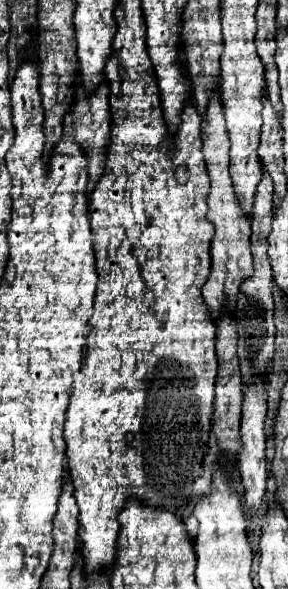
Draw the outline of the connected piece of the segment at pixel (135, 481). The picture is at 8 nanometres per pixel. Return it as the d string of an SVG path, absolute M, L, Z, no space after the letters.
M155 102L153 108L139 110L149 112L149 124L111 124L111 142L106 150L105 174L97 182L89 206L91 206L91 230L95 230L95 266L99 274L99 284L95 292L95 312L91 316L93 332L87 338L87 354L83 360L83 366L77 374L67 420L65 420L65 456L67 456L67 472L73 482L73 496L77 500L77 506L81 510L79 514L79 542L83 550L83 562L87 562L87 570L99 570L99 566L107 566L107 570L113 568L115 562L115 546L120 530L117 520L123 506L129 498L141 500L145 506L151 508L169 508L175 514L185 506L193 496L193 482L199 476L199 468L203 464L203 458L207 454L207 440L211 430L211 410L213 410L213 398L215 398L215 376L217 376L217 354L215 354L215 322L209 320L207 306L203 304L201 286L207 282L211 272L211 238L215 232L215 226L207 220L207 168L202 154L201 139L201 116L193 102L185 106L183 112L183 124L179 128L177 136L171 136L167 130L167 124L163 120L163 112L159 110L159 104Z

